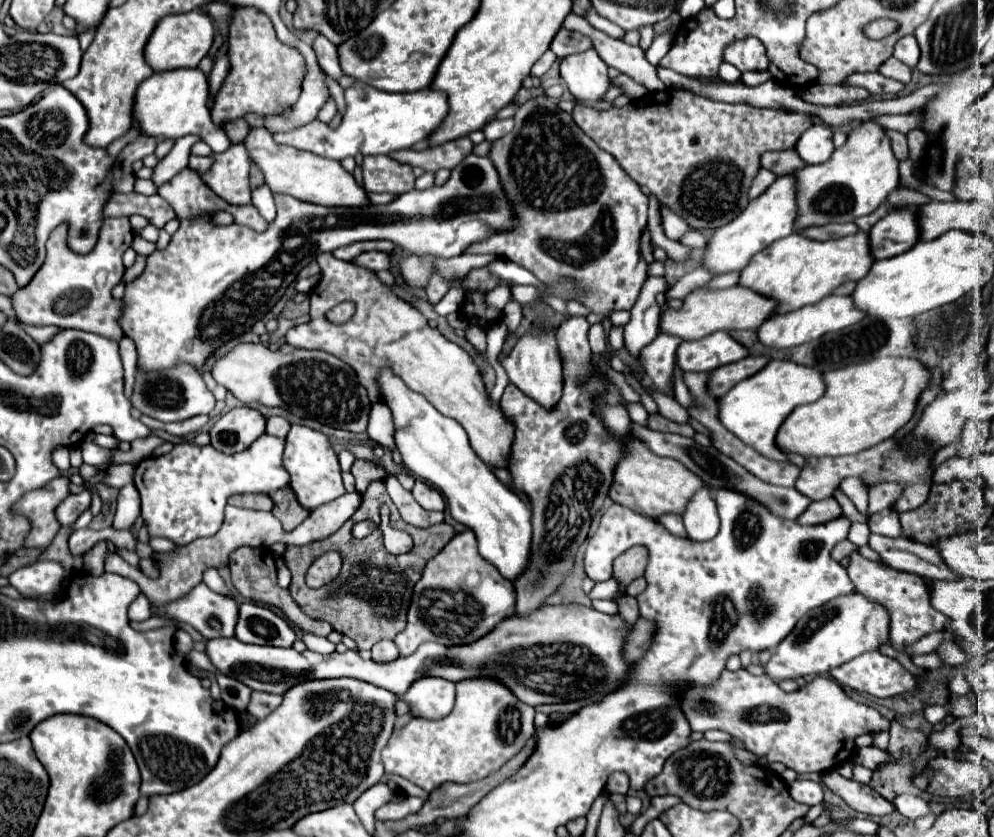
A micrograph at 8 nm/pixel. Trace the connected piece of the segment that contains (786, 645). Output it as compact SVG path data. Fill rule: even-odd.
M850 593L844 597L830 599L818 609L808 611L798 623L796 629L774 649L772 659L768 661L766 675L774 681L798 679L804 675L824 675L842 663L868 653L878 651L880 645L888 643L890 613L886 607L870 601L862 593Z

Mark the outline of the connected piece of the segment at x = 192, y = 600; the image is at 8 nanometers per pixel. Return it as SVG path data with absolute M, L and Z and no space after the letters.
M204 583L188 593L188 597L172 601L172 605L156 611L190 623L206 639L234 637L234 627L238 621L238 603L230 597L210 591Z

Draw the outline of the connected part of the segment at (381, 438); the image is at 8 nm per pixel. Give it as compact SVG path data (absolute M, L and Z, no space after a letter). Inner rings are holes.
M372 403L366 433L368 433L368 437L372 441L390 447L392 453L394 453L394 461L396 463L402 463L400 461L400 453L396 453L396 447L392 445L392 415L388 413L388 409L384 409L384 405Z

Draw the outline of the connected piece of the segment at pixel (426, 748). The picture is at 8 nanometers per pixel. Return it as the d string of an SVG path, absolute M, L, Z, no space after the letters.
M460 681L456 683L456 705L454 711L438 721L414 717L402 729L396 729L382 749L382 763L386 773L396 773L414 785L422 787L424 791L434 791L442 783L472 783L488 777L490 773L498 771L508 759L512 759L526 741L534 735L534 707L524 705L504 689L498 681Z

